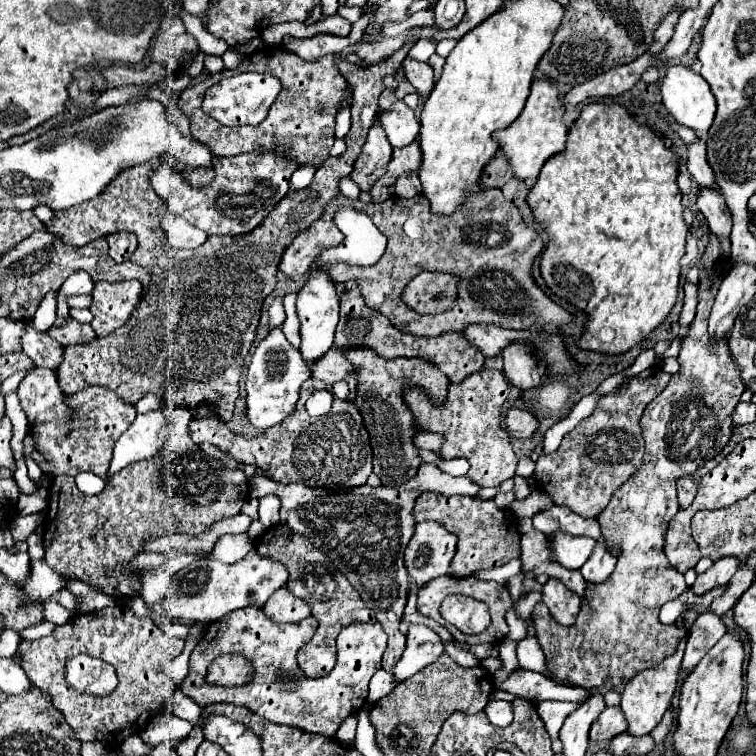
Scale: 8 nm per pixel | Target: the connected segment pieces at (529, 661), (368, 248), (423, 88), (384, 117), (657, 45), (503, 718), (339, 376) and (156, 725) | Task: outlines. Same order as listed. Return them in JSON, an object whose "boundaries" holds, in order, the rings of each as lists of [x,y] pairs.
{"boundaries":[[[[525,637],[519,645],[517,645],[517,659],[521,669],[527,671],[539,671],[543,675],[547,673],[547,663],[543,657],[543,649],[539,649],[539,643],[535,641],[535,637]]],[[[339,205],[333,217],[337,229],[343,233],[343,245],[323,251],[321,261],[325,263],[361,263],[361,265],[375,265],[383,255],[387,238],[373,225],[371,217],[363,211],[353,209],[351,205]]],[[[407,57],[405,63],[403,63],[403,69],[405,69],[405,75],[411,81],[411,85],[417,89],[417,93],[427,97],[431,93],[433,85],[435,85],[435,77],[433,77],[431,65]]],[[[395,101],[389,111],[381,113],[381,125],[393,147],[407,147],[419,135],[415,113],[403,101]]],[[[675,5],[675,9],[671,9],[671,13],[667,13],[667,17],[661,21],[661,25],[659,25],[657,31],[655,31],[653,43],[651,43],[649,49],[647,49],[649,55],[661,53],[661,51],[663,51],[663,45],[667,45],[667,41],[671,41],[671,33],[673,33],[673,29],[675,29],[675,25],[677,25],[681,13],[683,13],[683,9],[679,9],[677,5]]],[[[504,700],[489,701],[487,709],[485,709],[489,721],[497,727],[507,727],[513,721],[513,711],[511,711],[511,703]]],[[[331,349],[315,365],[311,365],[311,373],[315,379],[321,379],[321,381],[331,383],[331,385],[337,381],[343,381],[347,375],[357,377],[357,371],[351,365],[351,361],[347,361],[347,357],[343,353],[339,353],[337,349]]],[[[165,709],[161,711],[159,715],[155,715],[149,725],[139,733],[143,737],[145,743],[157,747],[159,743],[165,743],[165,741],[181,741],[185,739],[189,733],[191,733],[193,725],[189,721],[183,721],[179,719],[173,709]]]]}

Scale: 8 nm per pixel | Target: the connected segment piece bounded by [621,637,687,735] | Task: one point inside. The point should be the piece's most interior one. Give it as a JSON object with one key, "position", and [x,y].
{"position":[646,697]}

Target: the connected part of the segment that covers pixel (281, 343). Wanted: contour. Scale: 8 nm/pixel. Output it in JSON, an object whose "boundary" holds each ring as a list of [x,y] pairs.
{"boundary":[[[281,327],[271,329],[271,333],[259,343],[257,351],[251,357],[245,389],[245,413],[251,425],[257,429],[269,429],[277,423],[281,423],[287,415],[295,411],[295,403],[299,399],[299,387],[303,381],[311,377],[309,367],[303,365],[299,349],[295,349],[283,335]]]}

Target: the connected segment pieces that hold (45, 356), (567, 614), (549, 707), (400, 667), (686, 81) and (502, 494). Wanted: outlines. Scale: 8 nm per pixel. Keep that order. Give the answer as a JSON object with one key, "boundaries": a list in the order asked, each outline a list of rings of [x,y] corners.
{"boundaries":[[[[25,319],[25,333],[21,337],[23,353],[31,357],[31,361],[37,367],[47,367],[47,369],[57,369],[63,361],[63,347],[51,339],[47,333],[41,333],[33,327],[33,319]]],[[[549,579],[543,587],[543,603],[549,607],[553,619],[561,625],[573,625],[581,609],[581,601],[561,581]]],[[[543,701],[537,705],[537,713],[545,723],[545,729],[549,733],[551,739],[559,737],[559,729],[565,721],[565,717],[569,717],[581,703],[563,703],[563,701]]],[[[411,625],[407,631],[407,649],[393,669],[395,683],[413,677],[419,669],[427,667],[443,653],[443,641],[439,635],[425,625]]],[[[671,65],[661,81],[661,95],[663,95],[663,107],[667,109],[667,115],[673,117],[677,123],[693,129],[699,135],[705,135],[713,123],[715,111],[717,111],[717,103],[715,97],[707,85],[707,81],[693,73],[689,67],[685,65]]],[[[499,491],[495,497],[493,497],[495,505],[503,507],[503,509],[509,509],[511,503],[515,501],[515,491]]]]}

